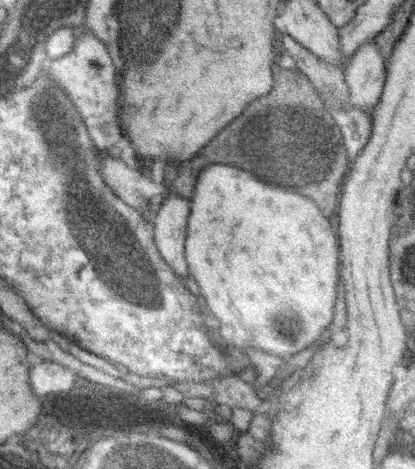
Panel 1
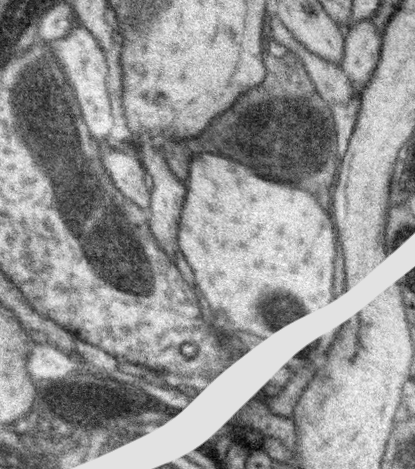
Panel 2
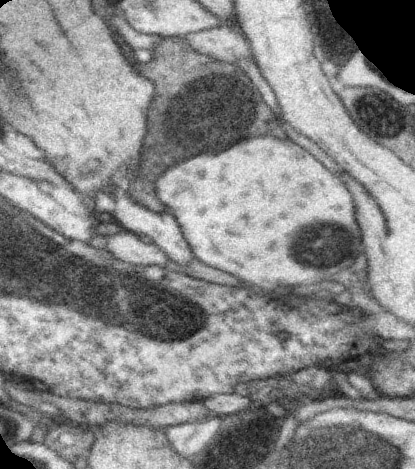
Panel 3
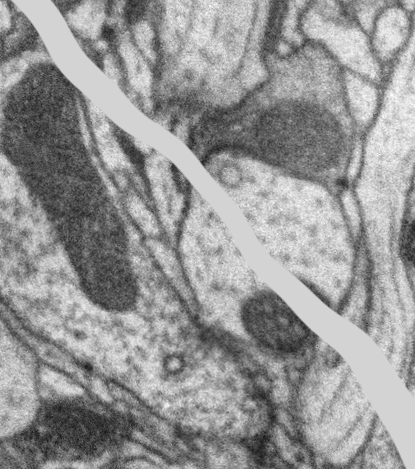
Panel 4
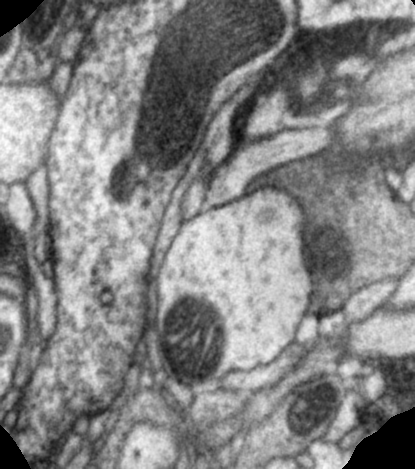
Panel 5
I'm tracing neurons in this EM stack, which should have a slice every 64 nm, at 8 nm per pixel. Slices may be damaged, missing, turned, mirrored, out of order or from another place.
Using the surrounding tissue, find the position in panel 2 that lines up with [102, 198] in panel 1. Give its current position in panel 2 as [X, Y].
[95, 186]

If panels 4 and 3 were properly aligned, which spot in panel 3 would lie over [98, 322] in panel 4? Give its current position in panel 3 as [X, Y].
[186, 354]

